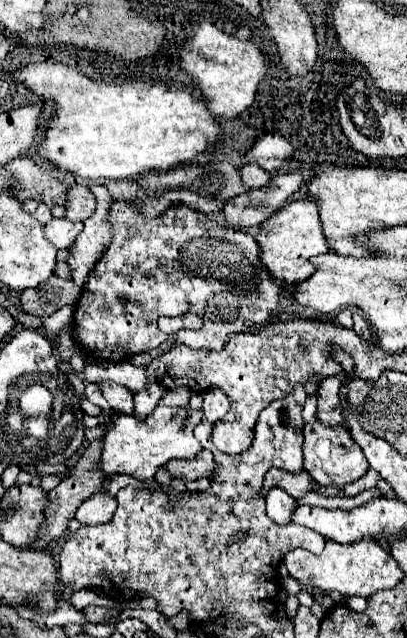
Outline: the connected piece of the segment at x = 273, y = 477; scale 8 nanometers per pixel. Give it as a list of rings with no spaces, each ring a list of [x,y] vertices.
[[[270,469],[270,473],[268,473],[266,479],[264,479],[262,493],[266,495],[266,491],[268,491],[270,487],[280,487],[280,489],[284,489],[286,493],[290,493],[294,499],[300,499],[300,497],[304,497],[306,493],[314,491],[314,479],[312,479],[306,471],[286,473],[286,471],[280,471],[280,469]]]

